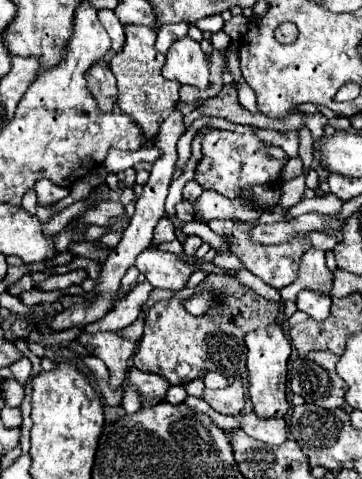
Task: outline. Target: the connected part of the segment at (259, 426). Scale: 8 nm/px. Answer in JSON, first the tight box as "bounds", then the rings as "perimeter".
{"bounds":[236,412,286,446],"perimeter":[[[254,412],[238,414],[236,418],[240,420],[240,428],[256,440],[262,440],[262,442],[272,444],[272,446],[286,442],[286,422],[284,422],[284,418],[260,418]]]}

